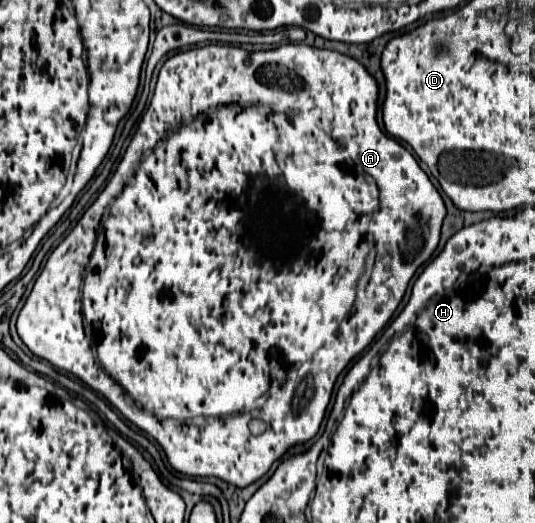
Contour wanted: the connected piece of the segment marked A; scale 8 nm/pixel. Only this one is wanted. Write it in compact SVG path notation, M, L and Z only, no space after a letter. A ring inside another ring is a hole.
M210 43L210 45L194 47L194 49L180 51L180 53L172 55L172 57L168 57L164 61L160 73L158 73L158 83L156 83L152 101L150 101L148 109L144 111L142 121L140 121L140 125L138 125L136 132L132 136L116 171L98 195L98 199L86 209L86 213L76 223L76 227L50 253L42 273L38 275L38 279L36 279L36 283L34 283L26 303L24 303L24 307L20 309L18 319L16 319L16 331L18 331L20 339L32 351L32 355L36 355L40 359L46 359L56 369L72 373L82 383L92 387L96 393L102 393L130 423L134 423L138 429L142 429L144 433L154 437L158 441L158 445L164 449L168 463L178 473L184 473L188 477L218 477L218 479L222 479L222 481L226 481L226 483L230 483L234 487L248 487L250 483L258 481L260 477L264 477L270 471L272 463L278 461L290 447L294 447L298 443L306 443L318 433L320 423L322 423L322 419L326 415L326 407L328 407L330 397L332 397L330 393L334 389L334 383L336 383L338 375L344 371L344 367L358 353L362 353L370 345L370 341L376 337L376 333L390 321L390 317L394 315L398 303L402 301L402 297L404 297L406 289L408 289L410 279L432 257L432 253L436 251L438 241L440 241L440 227L442 227L442 221L444 221L444 215L446 215L444 201L442 201L438 189L428 179L428 175L418 167L418 161L412 157L412 153L406 151L396 139L386 137L380 131L380 127L376 123L376 109L378 109L378 83L376 83L376 79L356 59L352 59L348 55L342 55L338 51L316 49L316 47L310 47L310 45L304 45L304 43L284 43L284 45L278 45L278 47L268 49L268 51L252 51L252 53L248 53L248 51L244 51L242 47L236 47L236 45ZM46 299L48 299L48 331L46 331L46 317L44 317L44 325L42 325L42 301L46 305ZM250 419L262 419L266 423L266 433L262 433L258 437L252 435L250 429L248 429Z

